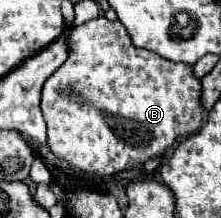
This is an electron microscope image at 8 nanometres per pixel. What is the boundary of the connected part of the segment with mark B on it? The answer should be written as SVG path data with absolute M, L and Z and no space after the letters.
M99 16L81 26L73 26L67 44L67 62L43 84L41 112L47 124L49 152L69 162L79 172L113 176L123 170L141 168L145 160L163 154L177 138L193 134L203 126L203 108L199 102L201 80L193 76L193 68L135 48L119 20L109 22L105 16Z

